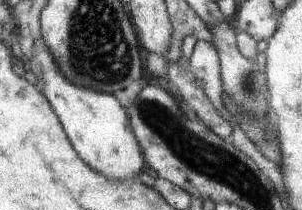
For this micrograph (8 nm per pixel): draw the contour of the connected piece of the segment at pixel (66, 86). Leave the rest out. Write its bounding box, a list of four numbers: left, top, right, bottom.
[29,40,148,181]

